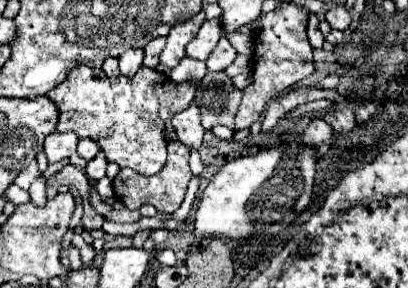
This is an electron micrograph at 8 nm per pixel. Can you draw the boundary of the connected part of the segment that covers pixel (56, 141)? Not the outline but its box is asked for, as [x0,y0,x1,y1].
[43,131,77,163]

